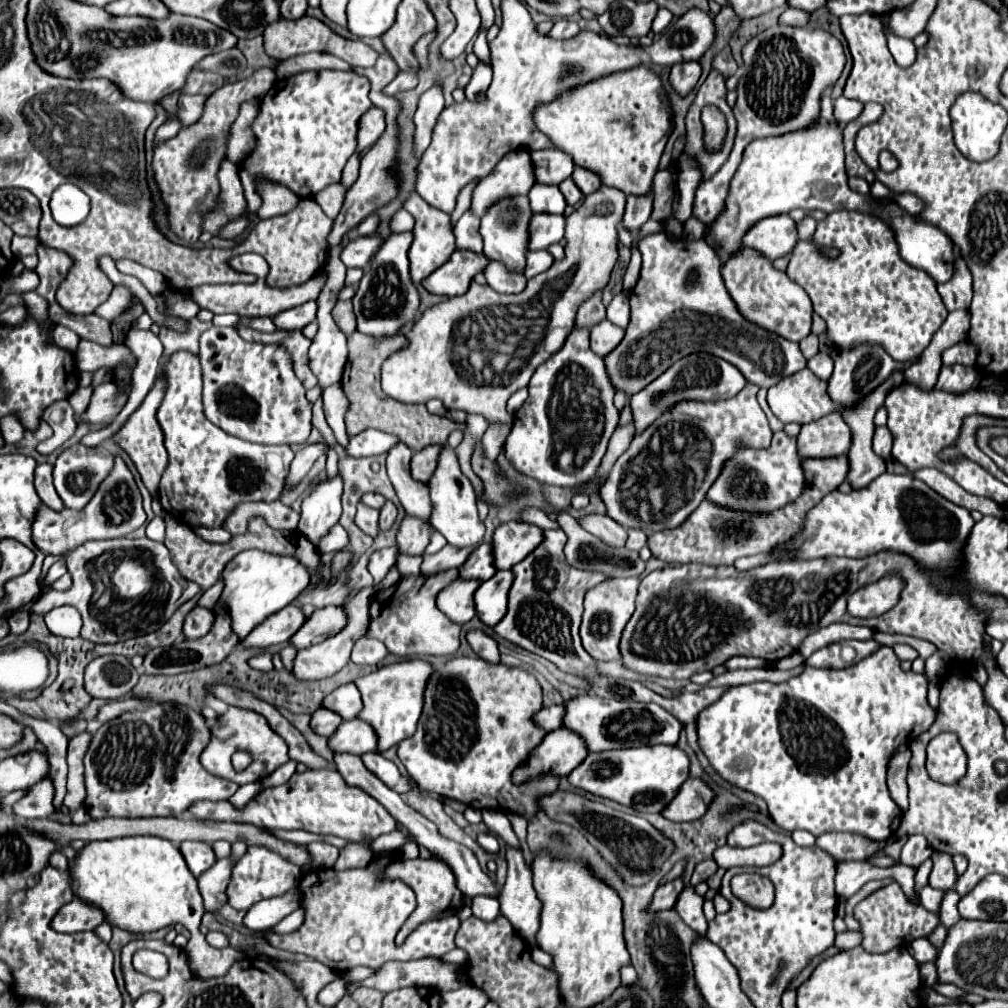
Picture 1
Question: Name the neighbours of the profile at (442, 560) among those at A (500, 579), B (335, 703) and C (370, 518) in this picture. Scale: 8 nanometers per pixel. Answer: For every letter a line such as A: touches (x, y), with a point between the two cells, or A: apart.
A: apart
B: apart
C: apart

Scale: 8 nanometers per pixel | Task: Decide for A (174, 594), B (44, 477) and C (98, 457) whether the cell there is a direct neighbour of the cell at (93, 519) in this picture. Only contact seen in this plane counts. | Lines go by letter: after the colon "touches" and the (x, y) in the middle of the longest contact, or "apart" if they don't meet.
A: touches (97, 539)
B: touches (58, 509)
C: touches (96, 489)

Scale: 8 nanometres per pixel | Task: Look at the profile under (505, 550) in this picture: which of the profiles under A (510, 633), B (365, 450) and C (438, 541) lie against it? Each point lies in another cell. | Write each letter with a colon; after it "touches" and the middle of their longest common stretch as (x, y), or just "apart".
A: touches (530, 551)
B: apart
C: apart

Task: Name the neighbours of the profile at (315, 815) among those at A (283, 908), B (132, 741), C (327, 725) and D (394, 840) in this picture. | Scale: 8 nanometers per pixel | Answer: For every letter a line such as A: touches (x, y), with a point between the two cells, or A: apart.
A: apart
B: touches (206, 800)
C: apart
D: touches (383, 834)

